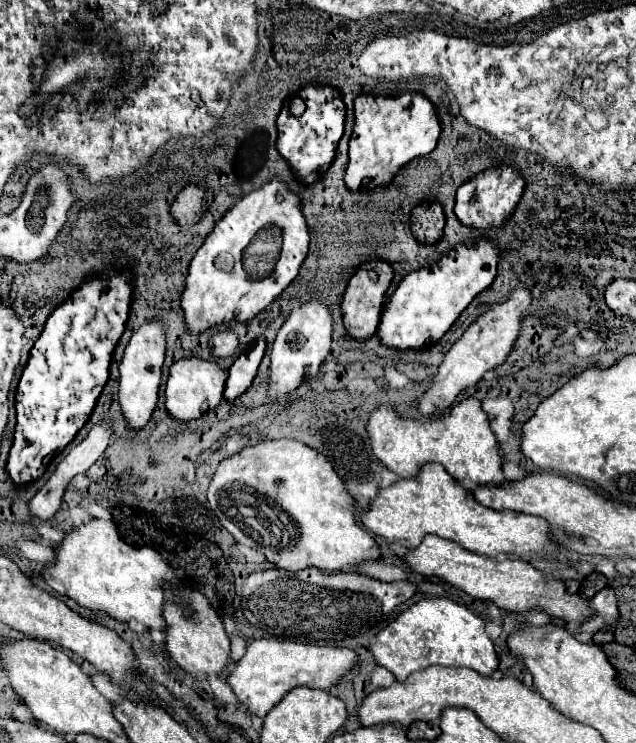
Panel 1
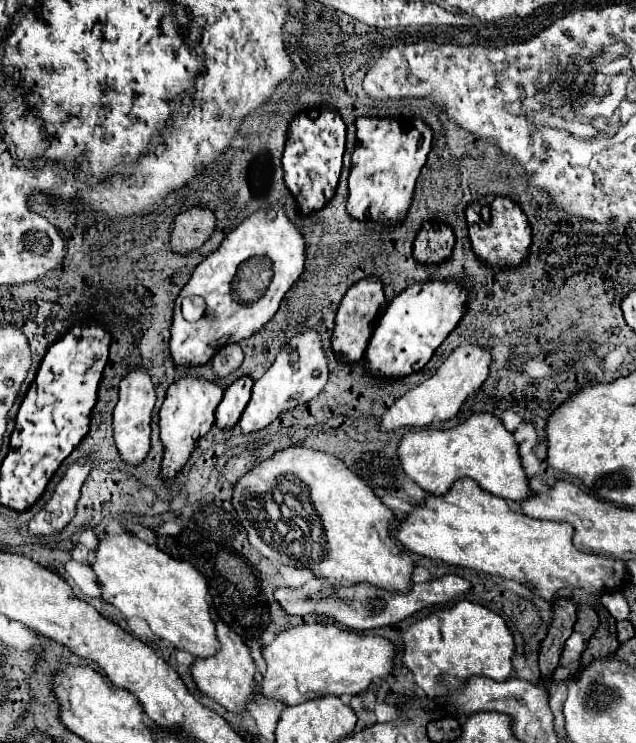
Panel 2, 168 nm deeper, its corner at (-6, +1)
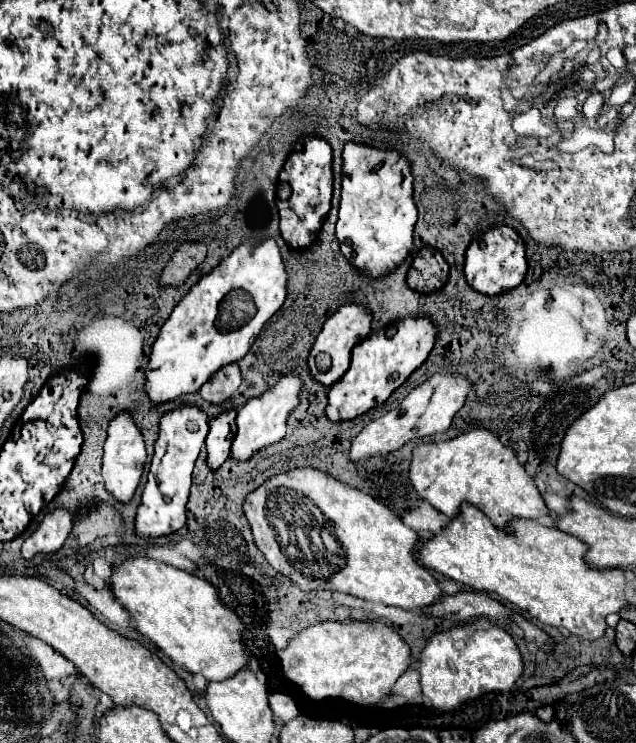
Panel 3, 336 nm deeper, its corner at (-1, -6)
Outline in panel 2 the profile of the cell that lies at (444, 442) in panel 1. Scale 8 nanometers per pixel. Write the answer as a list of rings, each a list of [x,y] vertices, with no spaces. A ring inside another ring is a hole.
[[[474,412],[462,424],[450,430],[408,430],[398,444],[398,458],[406,476],[428,494],[440,496],[452,486],[454,480],[462,476],[472,478],[482,490],[512,502],[524,500],[530,490],[512,432],[508,432],[502,422],[488,412]]]

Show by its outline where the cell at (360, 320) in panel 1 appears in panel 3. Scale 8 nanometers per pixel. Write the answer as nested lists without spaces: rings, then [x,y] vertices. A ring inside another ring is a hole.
[[[343,305],[343,307],[339,307],[339,311],[333,313],[333,315],[325,321],[321,333],[317,335],[317,339],[315,339],[313,347],[311,347],[311,353],[309,353],[307,363],[309,363],[309,369],[311,369],[313,379],[317,379],[317,381],[319,381],[321,385],[325,385],[325,387],[331,387],[335,381],[339,381],[339,379],[345,375],[345,371],[349,369],[351,349],[353,349],[357,343],[361,343],[369,333],[371,333],[371,311],[369,311],[369,309],[359,307],[359,305]],[[321,353],[325,353],[325,355],[331,357],[331,367],[329,367],[327,371],[319,371],[317,365],[315,365],[315,359],[317,359],[317,355],[321,355]]]

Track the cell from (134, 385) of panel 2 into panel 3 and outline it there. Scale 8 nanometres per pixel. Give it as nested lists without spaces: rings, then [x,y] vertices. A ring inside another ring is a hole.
[[[119,413],[111,423],[109,423],[109,437],[105,441],[105,455],[103,455],[103,481],[105,481],[105,489],[119,501],[119,503],[129,503],[135,495],[135,489],[141,483],[141,475],[143,475],[143,467],[145,467],[145,443],[143,437],[137,429],[137,425],[133,423],[131,415],[127,413]]]

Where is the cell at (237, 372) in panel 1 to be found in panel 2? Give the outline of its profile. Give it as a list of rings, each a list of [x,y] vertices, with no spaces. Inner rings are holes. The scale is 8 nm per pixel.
[[[240,376],[238,380],[234,380],[226,392],[224,392],[224,398],[218,406],[218,412],[216,412],[216,424],[220,428],[232,428],[238,424],[248,400],[250,400],[250,394],[252,394],[252,378],[250,376]]]

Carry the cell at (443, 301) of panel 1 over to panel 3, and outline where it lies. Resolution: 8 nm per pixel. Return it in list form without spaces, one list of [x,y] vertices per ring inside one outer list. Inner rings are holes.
[[[405,317],[391,327],[373,333],[363,343],[353,349],[349,371],[329,387],[329,403],[325,407],[325,417],[333,423],[349,421],[371,407],[385,403],[385,399],[401,387],[407,377],[427,359],[431,347],[435,345],[437,329],[427,317]]]

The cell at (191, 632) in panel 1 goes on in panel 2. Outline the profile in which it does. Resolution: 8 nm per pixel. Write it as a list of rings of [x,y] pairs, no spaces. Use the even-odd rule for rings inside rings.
[[[222,618],[216,620],[216,636],[218,636],[220,650],[214,656],[208,656],[208,658],[194,658],[194,664],[190,666],[192,678],[206,696],[214,698],[226,710],[242,712],[246,702],[252,700],[252,696],[254,696],[256,668],[254,668],[254,660],[250,656],[250,648],[244,644],[244,640],[234,630],[230,630],[222,622]]]

